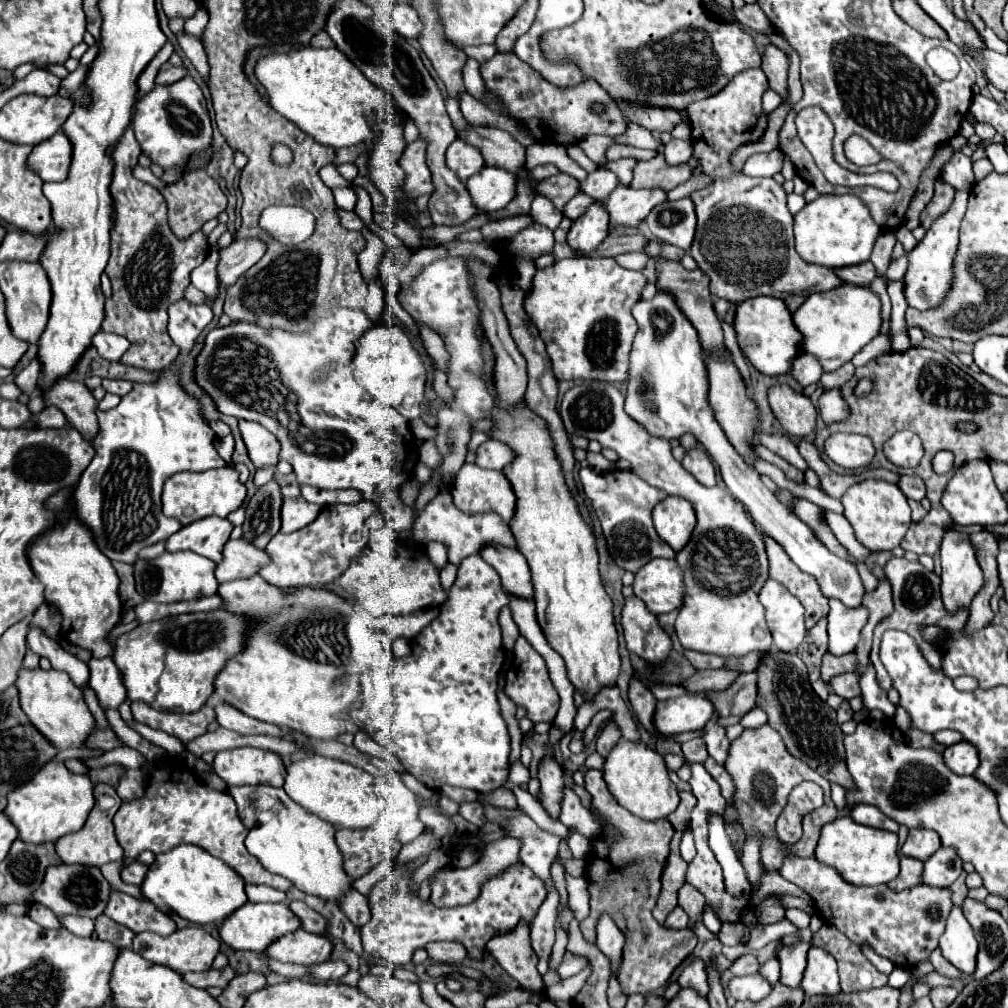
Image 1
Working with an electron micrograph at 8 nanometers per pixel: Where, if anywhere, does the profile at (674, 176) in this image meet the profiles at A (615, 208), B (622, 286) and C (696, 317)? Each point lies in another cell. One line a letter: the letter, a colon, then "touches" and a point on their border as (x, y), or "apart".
A: touches (648, 188)
B: apart
C: apart

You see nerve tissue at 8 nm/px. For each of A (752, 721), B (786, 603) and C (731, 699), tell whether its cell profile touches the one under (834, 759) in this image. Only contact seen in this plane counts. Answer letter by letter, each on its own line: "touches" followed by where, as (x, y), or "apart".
A: touches (763, 711)
B: touches (783, 651)
C: touches (756, 687)

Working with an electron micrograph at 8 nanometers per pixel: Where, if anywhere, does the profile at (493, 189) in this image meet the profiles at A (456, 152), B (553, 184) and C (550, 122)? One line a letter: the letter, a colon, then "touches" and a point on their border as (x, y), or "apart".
A: touches (475, 173)
B: apart
C: apart

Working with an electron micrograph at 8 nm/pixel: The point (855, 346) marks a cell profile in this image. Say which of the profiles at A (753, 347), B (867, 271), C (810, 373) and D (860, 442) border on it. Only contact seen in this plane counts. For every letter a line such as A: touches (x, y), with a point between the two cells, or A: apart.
A: touches (799, 331)
B: touches (856, 284)
C: touches (816, 359)
D: apart

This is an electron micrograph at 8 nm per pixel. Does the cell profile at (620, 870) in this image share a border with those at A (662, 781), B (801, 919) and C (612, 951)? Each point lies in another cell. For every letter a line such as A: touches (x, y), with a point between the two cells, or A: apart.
A: touches (626, 807)
B: apart
C: touches (618, 928)

